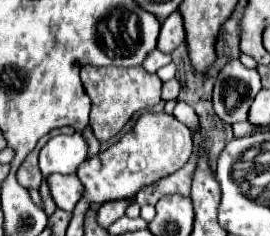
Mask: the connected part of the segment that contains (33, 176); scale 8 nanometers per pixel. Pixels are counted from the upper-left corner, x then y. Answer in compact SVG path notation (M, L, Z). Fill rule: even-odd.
M64 127L64 129L56 129L56 131L48 133L48 135L44 135L44 137L36 143L36 147L26 155L26 159L22 161L22 165L20 165L18 171L16 171L16 179L18 179L18 183L20 183L22 187L26 187L26 189L38 189L38 187L40 187L42 173L40 173L40 169L38 169L38 153L40 153L40 149L42 149L54 135L60 135L60 133L72 135L74 129Z

